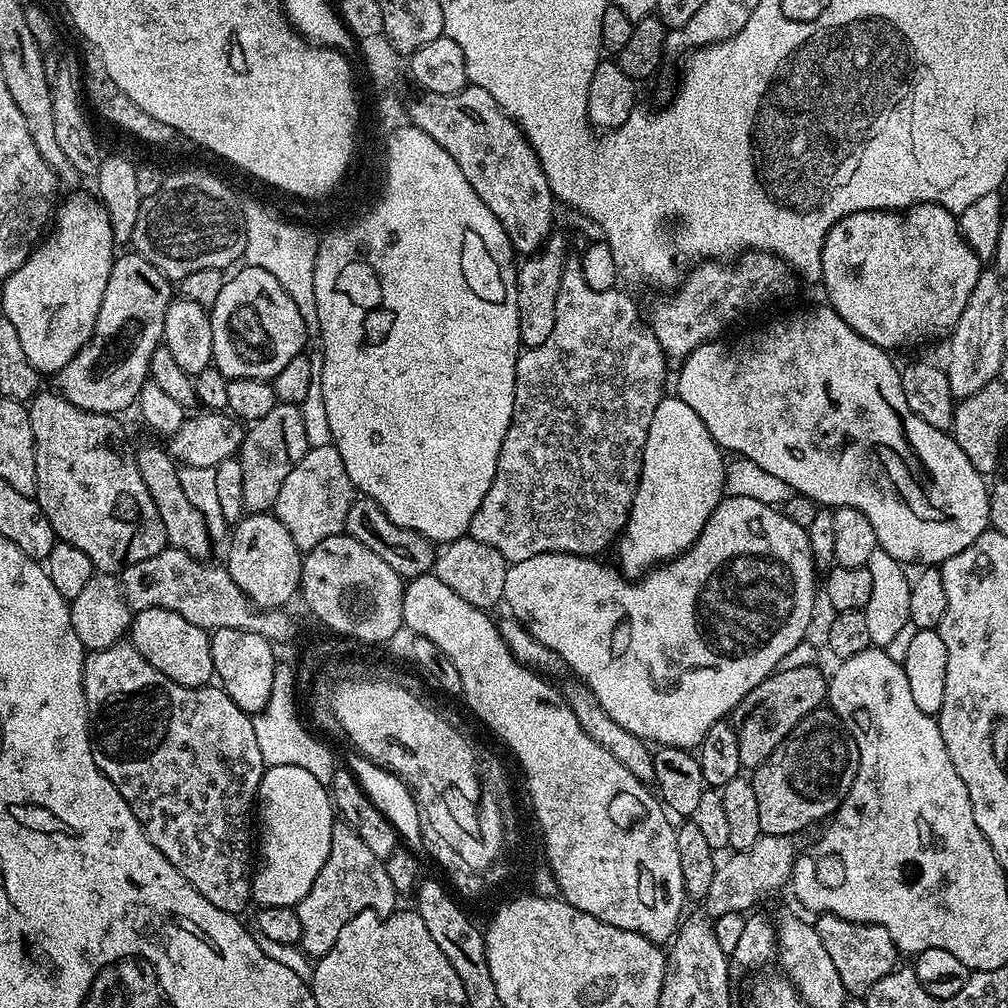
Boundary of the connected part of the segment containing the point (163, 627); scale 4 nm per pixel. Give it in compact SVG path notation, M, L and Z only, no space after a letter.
M161 608L135 613L132 617L130 643L138 650L138 654L142 654L142 658L146 658L146 662L150 662L150 666L154 666L154 670L166 674L166 678L182 686L202 688L213 679L209 633L194 626L194 622L186 622L182 614Z

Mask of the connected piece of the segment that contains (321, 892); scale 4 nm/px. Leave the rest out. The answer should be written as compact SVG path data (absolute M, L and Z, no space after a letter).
M343 822L333 823L330 854L326 854L326 866L322 866L322 870L318 870L318 878L314 878L314 886L310 886L310 894L306 894L306 898L302 898L295 907L298 922L302 922L299 947L309 957L325 956L330 950L330 946L334 946L335 940L338 939L342 926L346 926L346 922L350 922L350 918L354 918L358 913L370 911L391 914L397 911L398 893L393 882L390 882L384 863L381 856L374 854L374 850L368 849L366 842L362 842L362 838L358 838L352 825Z

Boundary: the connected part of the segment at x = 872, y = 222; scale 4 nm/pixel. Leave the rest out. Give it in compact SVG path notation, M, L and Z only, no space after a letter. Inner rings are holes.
M916 204L912 208L903 210L874 210L873 212L855 212L843 216L837 224L826 234L826 242L822 246L822 270L820 280L828 291L827 303L862 338L866 338L874 346L885 350L892 348L908 348L911 344L924 344L927 340L936 340L939 336L947 337L952 328L962 318L962 310L966 310L966 302L970 302L970 294L978 283L982 271L982 261L975 250L964 241L960 233L959 219L950 211L937 204Z

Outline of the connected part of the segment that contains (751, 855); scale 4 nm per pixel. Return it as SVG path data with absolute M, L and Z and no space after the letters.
M761 835L754 846L739 849L730 858L717 865L710 889L702 901L705 919L715 920L722 914L749 911L758 900L778 889L791 879L793 866L796 864L797 841L790 836Z

